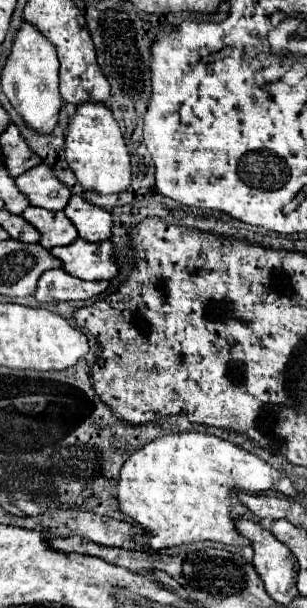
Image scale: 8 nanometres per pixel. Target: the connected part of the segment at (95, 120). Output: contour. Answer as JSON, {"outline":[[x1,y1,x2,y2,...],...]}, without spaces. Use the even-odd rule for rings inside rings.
{"outline":[[84,103,76,109,66,133,66,161,74,171,78,183,88,191,112,195,128,189,132,177,128,147,116,119,112,117,112,111,106,105]]}

